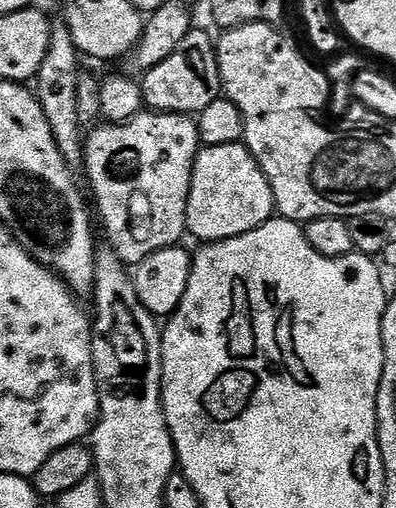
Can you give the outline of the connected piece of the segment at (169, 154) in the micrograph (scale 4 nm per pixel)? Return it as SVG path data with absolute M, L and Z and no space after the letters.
M142 112L126 122L101 124L93 129L97 128L90 134L88 131L84 139L83 170L89 173L89 186L114 254L126 264L136 264L151 256L151 252L178 245L187 234L185 213L199 149L196 121L188 114Z

